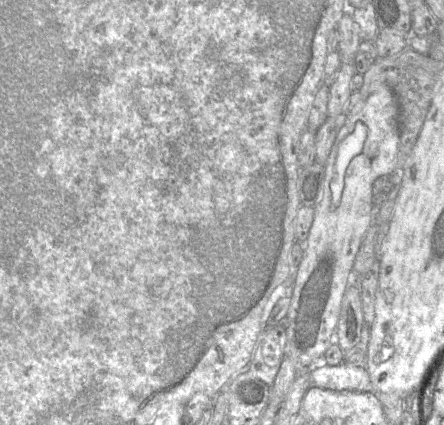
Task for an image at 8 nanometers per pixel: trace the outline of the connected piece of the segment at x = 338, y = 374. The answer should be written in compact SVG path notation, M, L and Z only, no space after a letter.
M322 359L310 370L310 385L338 392L375 392L366 368L346 362L330 366Z

